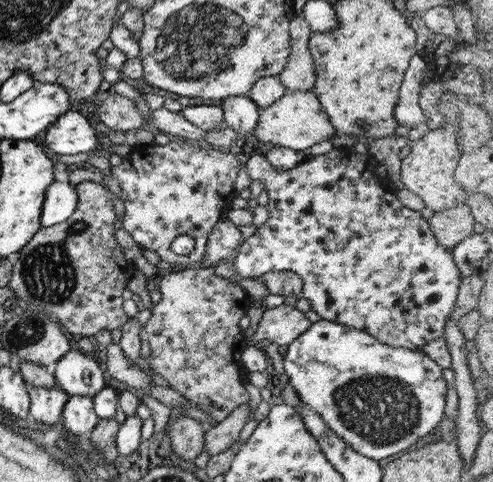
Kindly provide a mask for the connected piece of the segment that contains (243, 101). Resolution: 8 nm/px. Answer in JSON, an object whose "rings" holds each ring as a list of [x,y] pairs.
{"rings":[[[247,95],[231,96],[221,101],[223,122],[236,132],[238,146],[252,144],[252,131],[258,120],[260,110]]]}

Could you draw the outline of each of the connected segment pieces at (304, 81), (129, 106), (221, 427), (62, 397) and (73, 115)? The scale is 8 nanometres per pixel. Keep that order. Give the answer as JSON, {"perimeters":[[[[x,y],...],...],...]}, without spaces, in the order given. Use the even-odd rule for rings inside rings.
{"perimeters":[[[[295,15],[288,24],[290,53],[284,67],[276,75],[285,94],[311,92],[314,86],[314,60],[308,51],[310,26],[301,16]]],[[[114,92],[98,104],[99,120],[112,131],[128,131],[143,128],[141,115],[136,106],[123,96]]],[[[248,402],[234,408],[223,420],[220,420],[214,427],[207,428],[204,434],[204,450],[210,456],[227,450],[235,441],[239,430],[252,418],[251,408]]],[[[59,386],[51,388],[31,387],[27,389],[30,400],[29,419],[45,424],[59,422],[67,402],[68,394]]],[[[66,111],[38,137],[49,154],[74,155],[93,151],[98,143],[95,128],[79,112]]]]}

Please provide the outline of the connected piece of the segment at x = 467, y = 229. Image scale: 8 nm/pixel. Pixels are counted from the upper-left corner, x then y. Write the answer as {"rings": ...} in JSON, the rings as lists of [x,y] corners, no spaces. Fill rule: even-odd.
{"rings":[[[466,204],[434,212],[426,222],[437,242],[448,251],[473,234],[474,220]]]}

